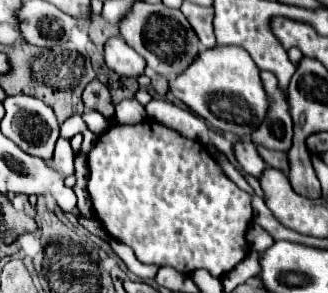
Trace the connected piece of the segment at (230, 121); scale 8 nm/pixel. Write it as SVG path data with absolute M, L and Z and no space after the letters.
M215 46L199 52L199 58L191 62L189 70L183 70L179 78L169 82L169 92L215 130L233 134L251 134L263 122L269 106L259 68L239 46Z

